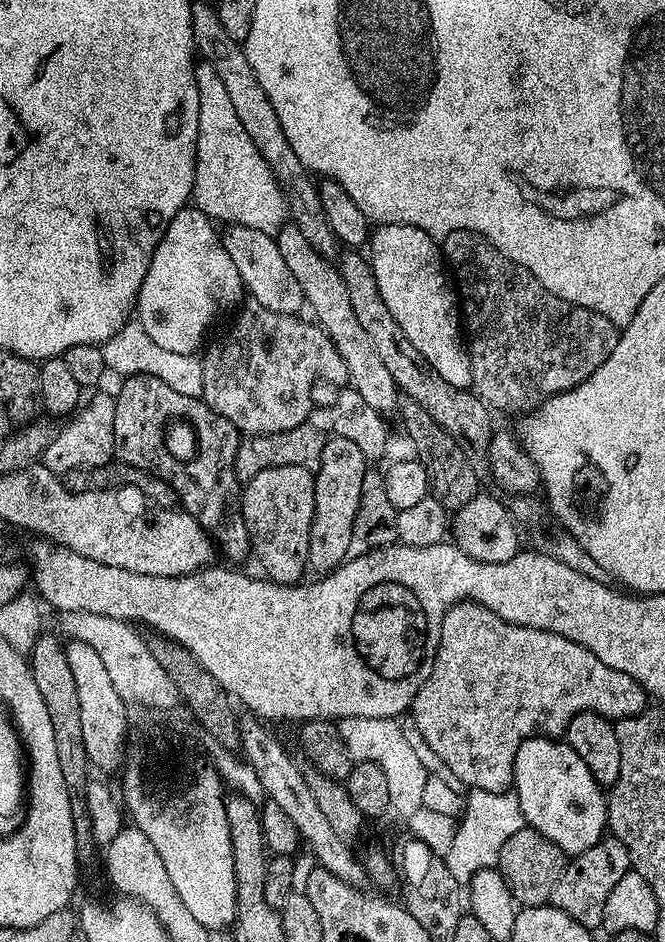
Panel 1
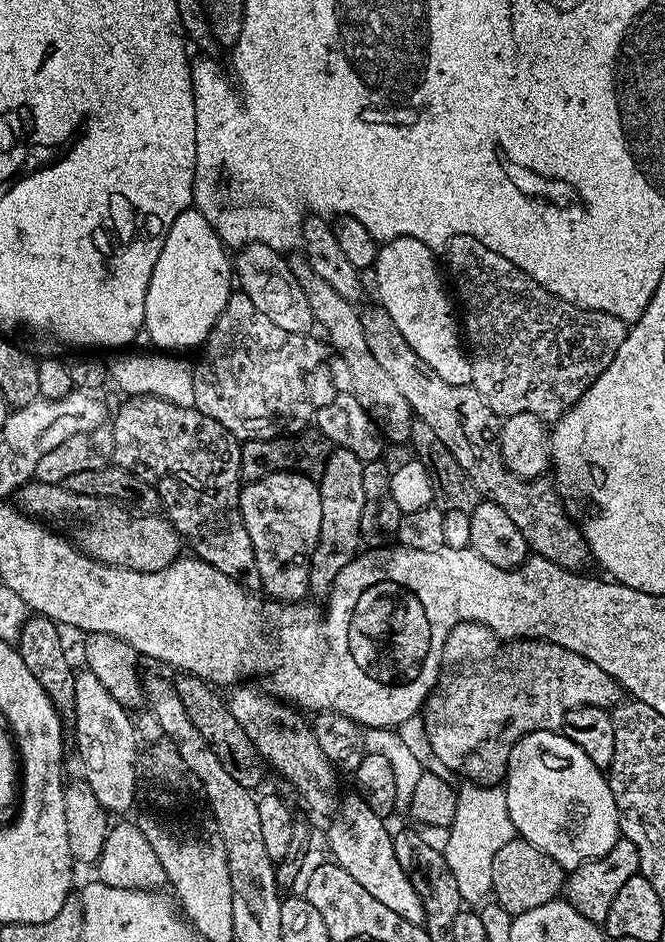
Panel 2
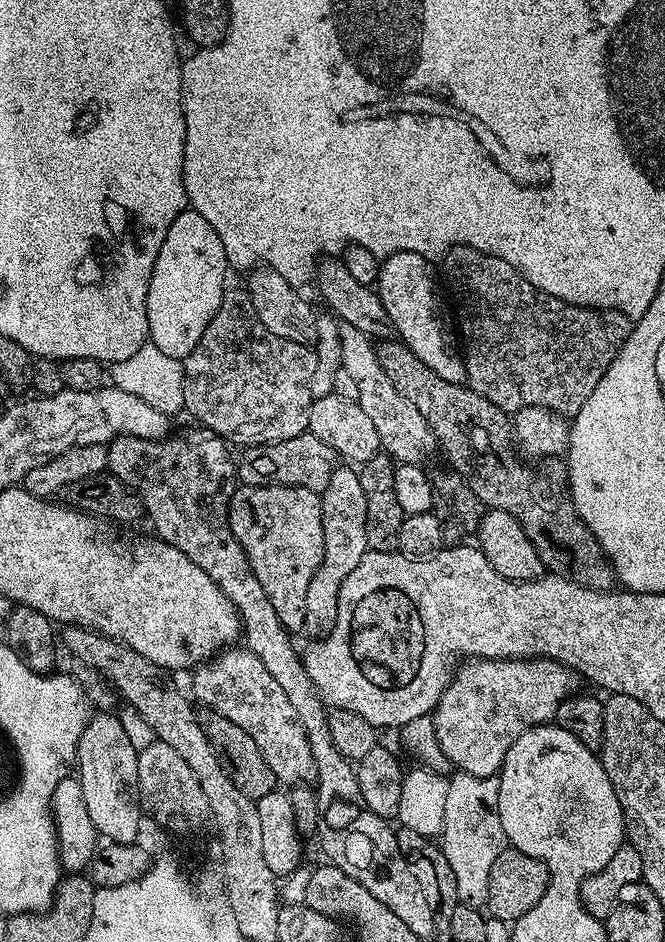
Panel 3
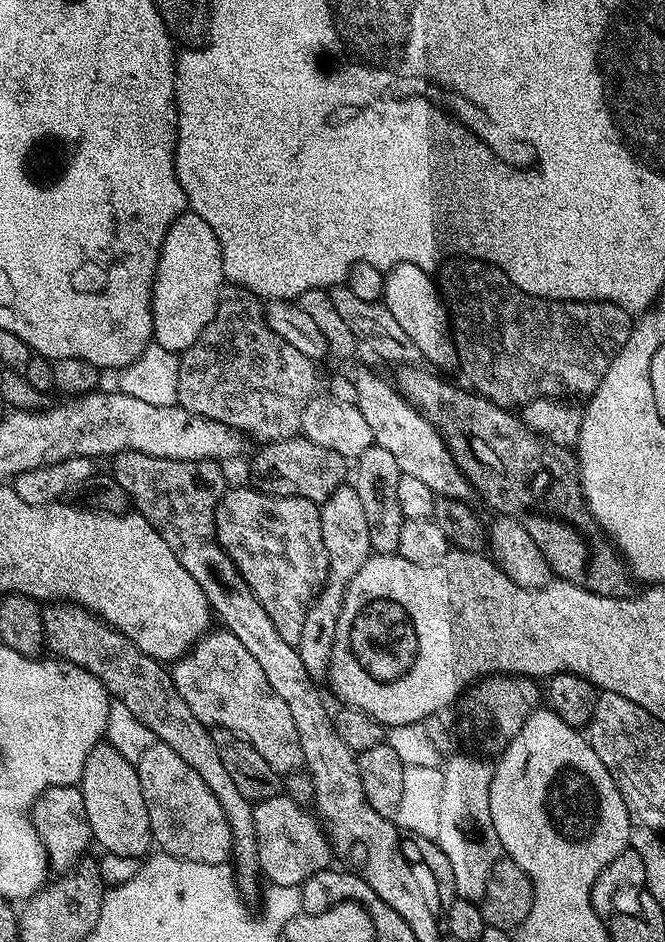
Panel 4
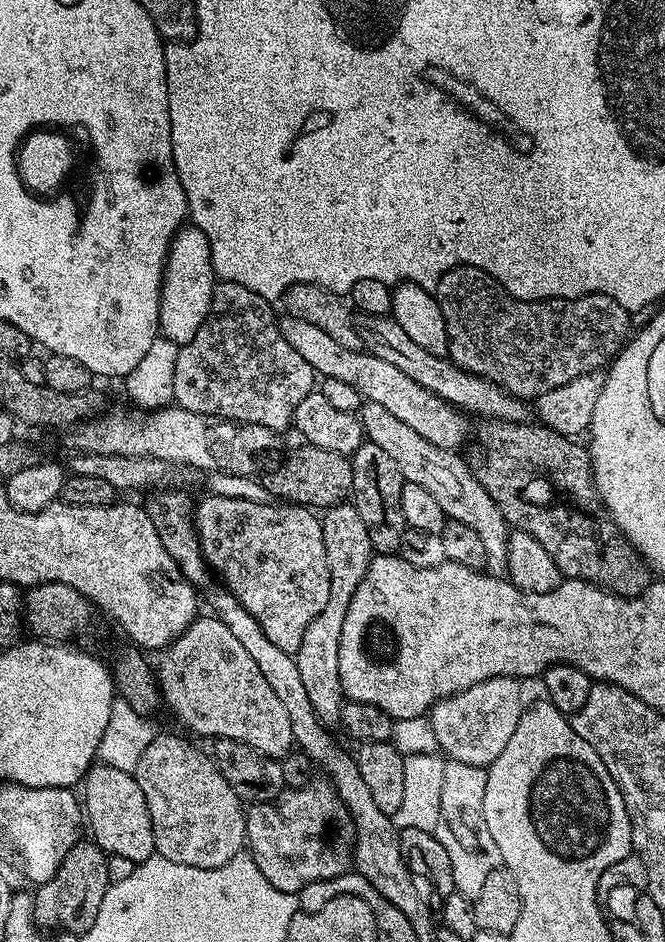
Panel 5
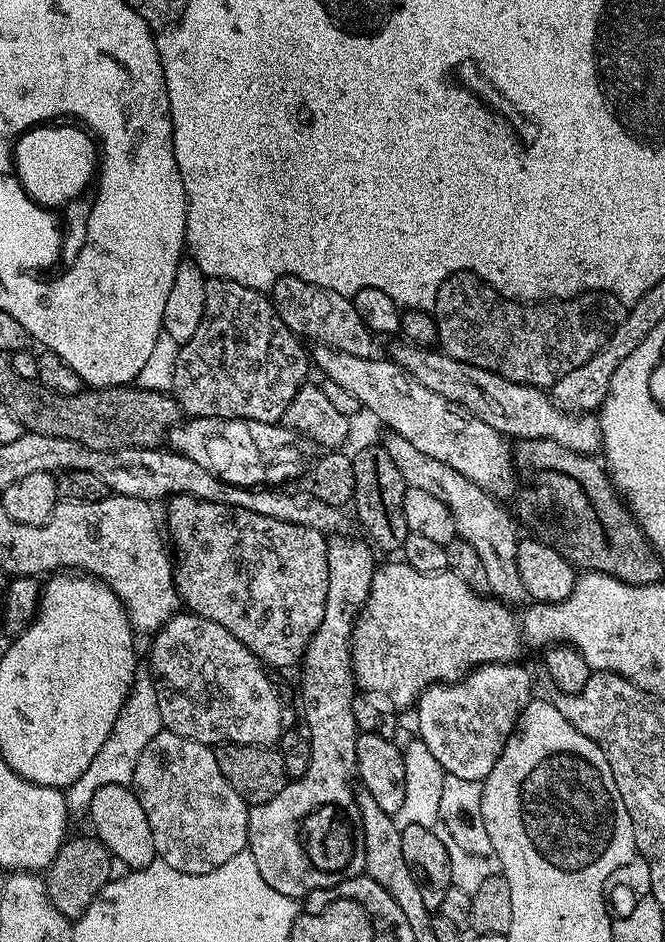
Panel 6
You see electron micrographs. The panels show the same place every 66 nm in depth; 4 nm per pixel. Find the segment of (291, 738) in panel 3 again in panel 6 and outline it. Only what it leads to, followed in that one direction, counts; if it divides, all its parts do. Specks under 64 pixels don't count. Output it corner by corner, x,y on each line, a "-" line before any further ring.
178,612
175,616
167,621
153,635
152,648
150,650
150,675
155,686
155,696
158,698
158,710
162,717
164,728
179,737
190,738
191,741
202,742
209,746
222,746
226,743
239,744
241,746
261,746
271,747
275,745
284,731
282,725
282,706
276,694
276,690
268,678
269,673
255,655
242,642
238,642
236,638
224,626
218,625
216,622
210,622
201,616
194,615
189,612

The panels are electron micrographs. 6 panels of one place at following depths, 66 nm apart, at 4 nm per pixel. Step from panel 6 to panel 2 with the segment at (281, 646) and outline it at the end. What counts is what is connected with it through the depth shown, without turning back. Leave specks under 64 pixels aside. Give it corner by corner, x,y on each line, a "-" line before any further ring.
294,471
275,472
260,480
247,481
240,489
240,513
246,534
250,534
250,546
254,550
254,562
260,575
260,588
280,600
276,602
303,601
309,595
308,571
318,546
318,534
322,530
322,494
319,483
304,472

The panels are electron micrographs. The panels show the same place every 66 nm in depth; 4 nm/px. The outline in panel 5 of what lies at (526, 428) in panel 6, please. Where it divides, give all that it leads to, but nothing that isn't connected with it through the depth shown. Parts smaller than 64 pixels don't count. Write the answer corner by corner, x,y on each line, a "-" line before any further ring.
361,315
358,327
361,345
367,351
390,362
390,366
402,370
402,374
406,374
406,378
414,378
414,382
418,382
418,386
426,386
426,390
430,390
430,394
434,394
439,400
444,400
468,414
477,412
478,415
484,416
480,418
488,420
505,420
522,424
529,419
530,408
525,401
505,392
503,388
499,388
497,384
478,374
470,374
466,370
462,370
447,356
435,356
430,354
430,350
422,350
422,346
417,346
402,330
402,326
398,326
398,322
392,319
391,315

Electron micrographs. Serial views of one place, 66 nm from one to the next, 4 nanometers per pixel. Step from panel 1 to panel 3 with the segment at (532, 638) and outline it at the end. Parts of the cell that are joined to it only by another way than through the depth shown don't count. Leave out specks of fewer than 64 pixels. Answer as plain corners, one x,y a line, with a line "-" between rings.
472,658
467,661
468,672
457,671
446,686
442,698
430,715
442,754
450,761
453,769
474,774
478,778
496,776
506,762
506,754
514,742
527,728
537,724
547,724
555,717
556,707
577,691
577,673
564,664
557,664
543,658
531,660
482,660

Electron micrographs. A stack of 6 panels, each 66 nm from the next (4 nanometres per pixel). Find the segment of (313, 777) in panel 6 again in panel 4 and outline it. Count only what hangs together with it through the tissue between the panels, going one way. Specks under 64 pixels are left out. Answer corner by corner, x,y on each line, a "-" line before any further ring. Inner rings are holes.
345,482
330,494
320,505
322,522
322,542
326,542
328,573
326,582
306,610
306,623
302,625
302,638
298,651
306,674
317,682
323,681
328,674
330,654
334,650
334,634
338,630
338,614
342,614
342,602
350,586
350,578
362,570
362,566
373,555
370,546
370,530
366,527
366,514
362,510
362,501
358,499
358,490
351,483
-
287,794
266,798
253,807
254,834
258,838
260,874
268,884
299,886
306,878
310,878
310,874
318,874
318,870
327,868
333,863
334,853
332,845
328,842
328,834
324,831
321,821
311,811
310,813
308,811
305,805
294,802

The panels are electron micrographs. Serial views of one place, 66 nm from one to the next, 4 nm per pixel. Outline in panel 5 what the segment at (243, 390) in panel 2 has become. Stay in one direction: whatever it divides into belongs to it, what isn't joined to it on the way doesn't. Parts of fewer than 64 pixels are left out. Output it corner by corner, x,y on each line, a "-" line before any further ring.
220,280
214,286
208,317
202,322
198,334
194,334
194,338
188,344
179,345
177,350
177,361
174,367
173,401
179,407
186,410
194,410
198,414
218,416
222,420
234,420
242,424
266,426
267,429
277,434
283,433
282,430
287,427
290,428
296,418
298,402
302,402
302,398
306,398
306,394
314,391
315,384
312,383
318,380
318,376
317,373
312,371
310,362
306,362
306,358
302,358
302,354
298,354
298,350
294,350
294,346
290,346
290,342
286,342
286,338
282,334
278,323
278,316
272,313
272,308
273,305
266,298
262,298
258,294
246,290
246,286
238,286
238,282

